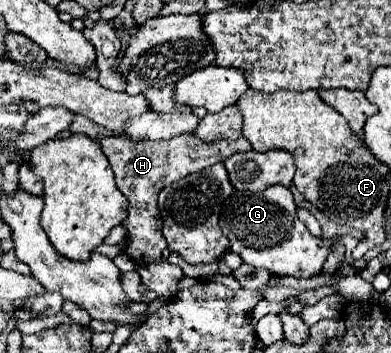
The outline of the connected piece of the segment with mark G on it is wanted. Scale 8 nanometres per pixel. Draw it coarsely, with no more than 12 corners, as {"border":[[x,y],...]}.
{"border":[[285,186],[233,192],[231,250],[271,274],[311,278],[331,242],[309,234]]}

